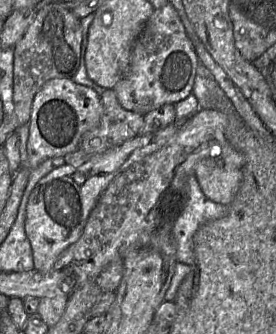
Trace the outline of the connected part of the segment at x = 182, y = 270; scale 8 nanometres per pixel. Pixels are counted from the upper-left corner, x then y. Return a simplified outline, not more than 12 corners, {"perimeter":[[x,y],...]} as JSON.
{"perimeter":[[194,176],[172,231],[177,262],[164,301],[175,300],[195,264],[193,237],[228,206],[204,195]]}

